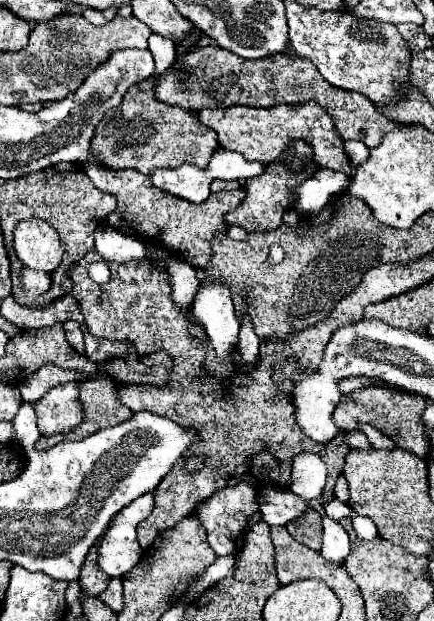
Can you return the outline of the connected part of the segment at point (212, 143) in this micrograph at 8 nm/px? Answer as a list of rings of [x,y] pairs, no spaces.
[[[154,74],[148,80],[152,80],[150,90],[144,90],[140,84],[132,84],[124,94],[120,106],[110,108],[104,114],[92,140],[92,154],[102,156],[102,160],[92,162],[114,170],[134,168],[146,176],[152,172],[152,168],[158,166],[178,168],[180,164],[194,164],[198,168],[206,168],[214,152],[220,148],[216,132],[200,124],[200,120],[196,120],[196,114],[180,106],[164,104],[156,98],[160,74]]]

